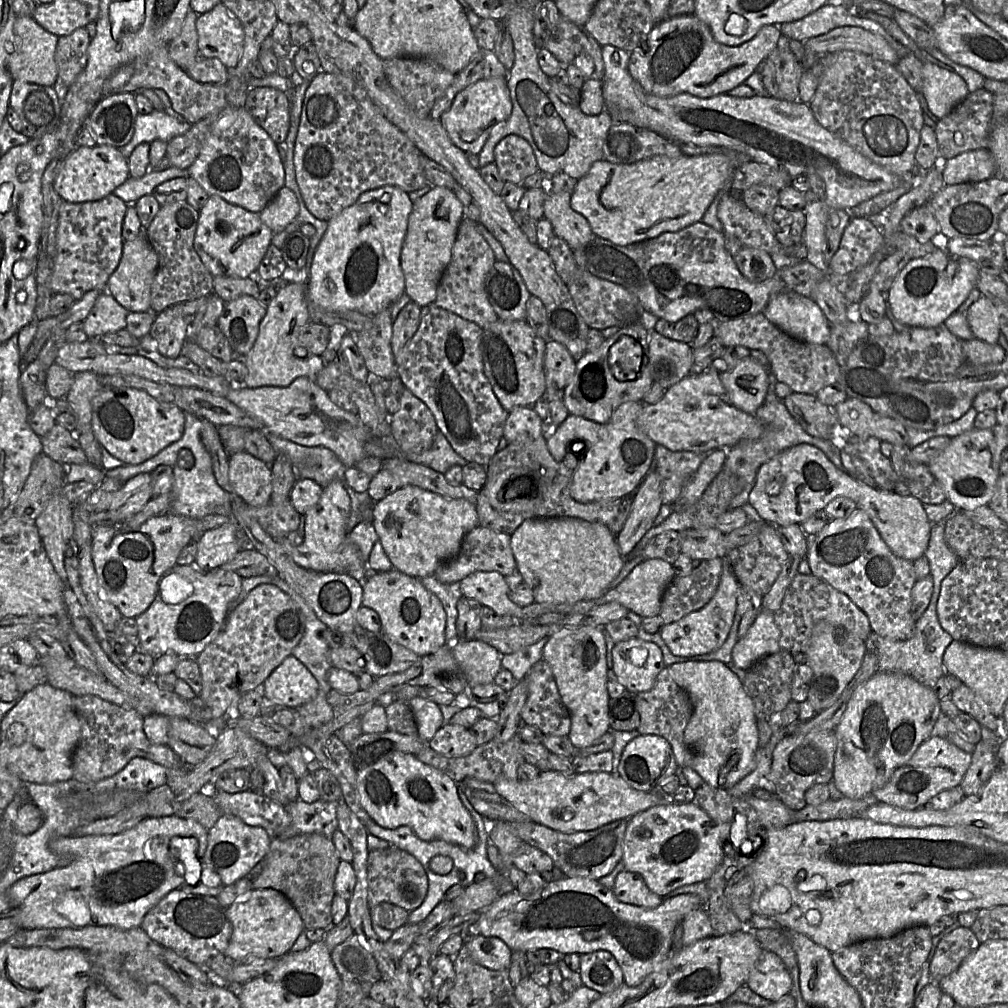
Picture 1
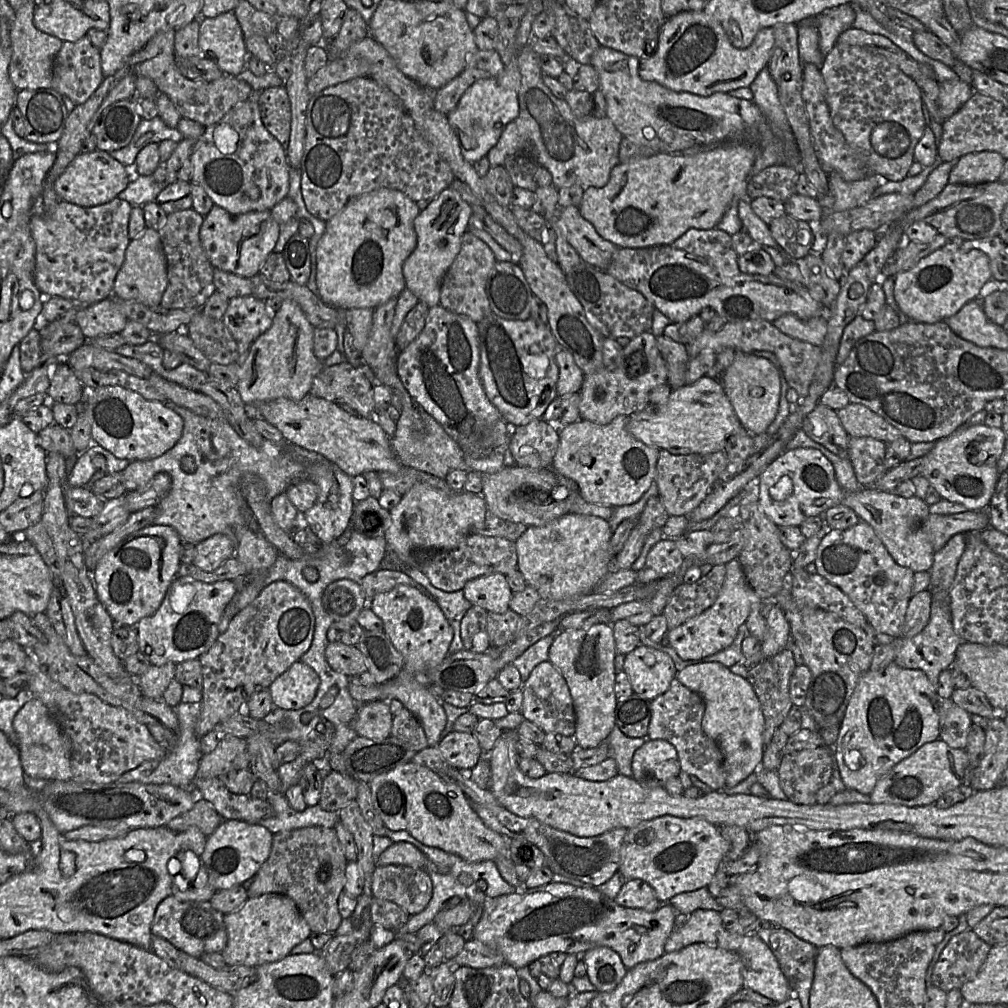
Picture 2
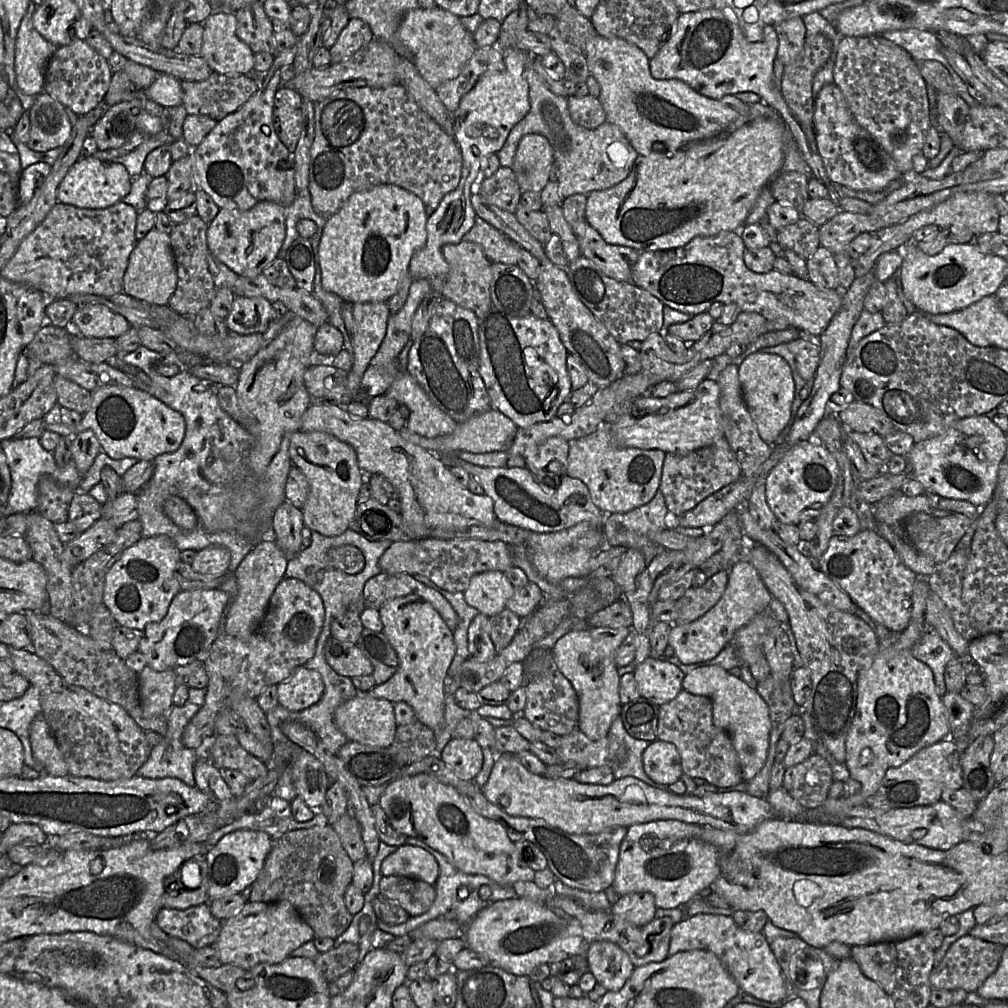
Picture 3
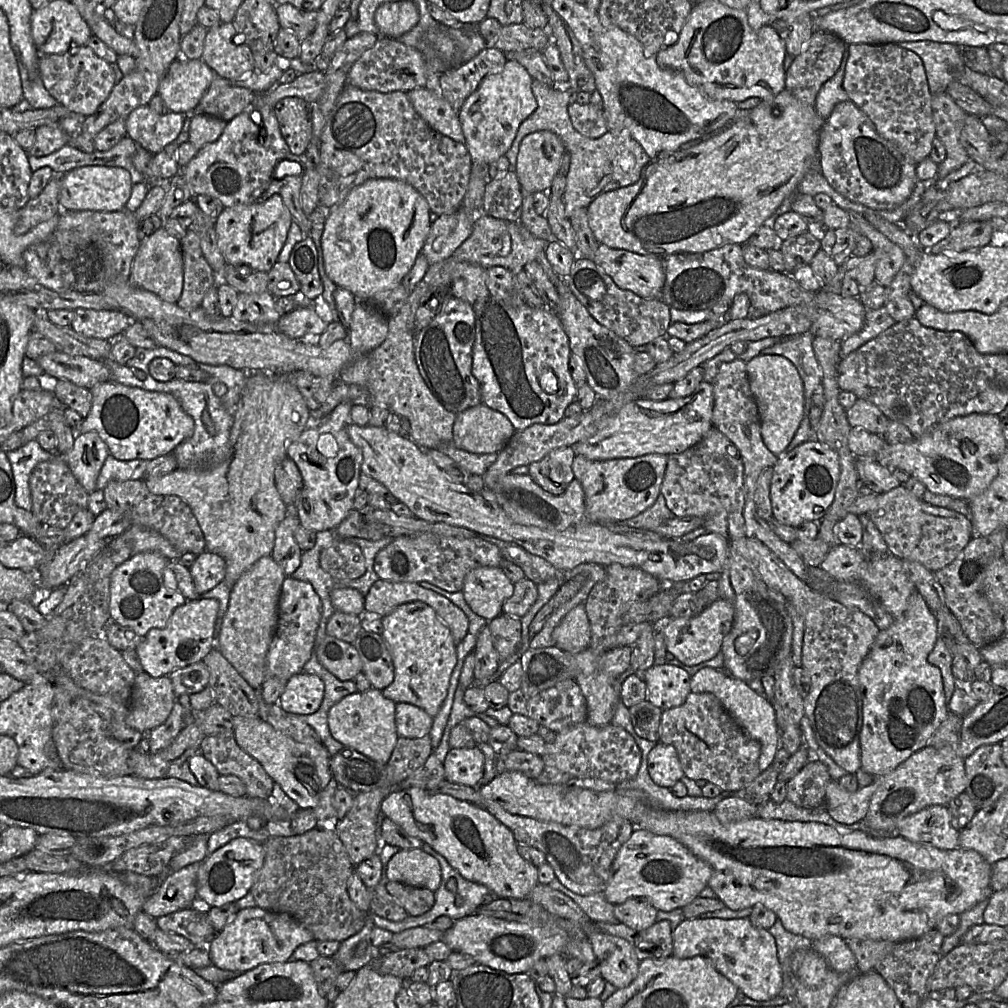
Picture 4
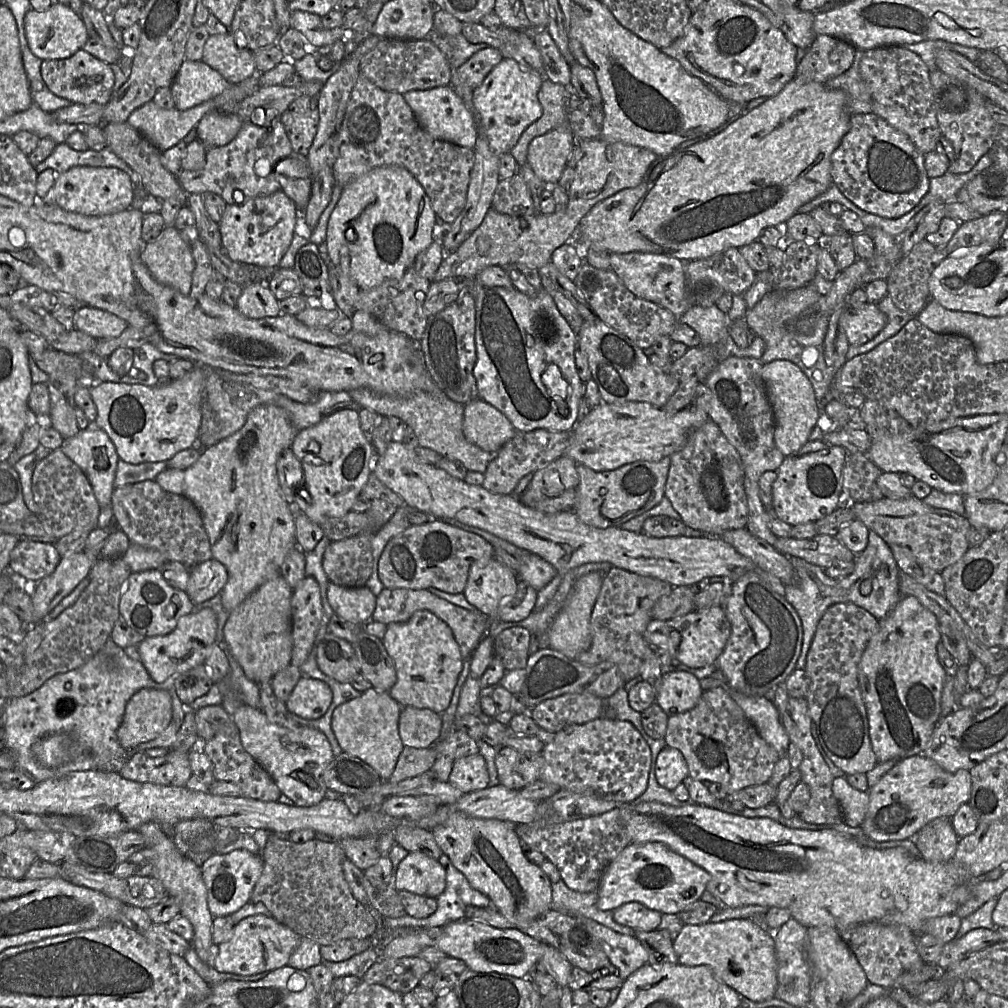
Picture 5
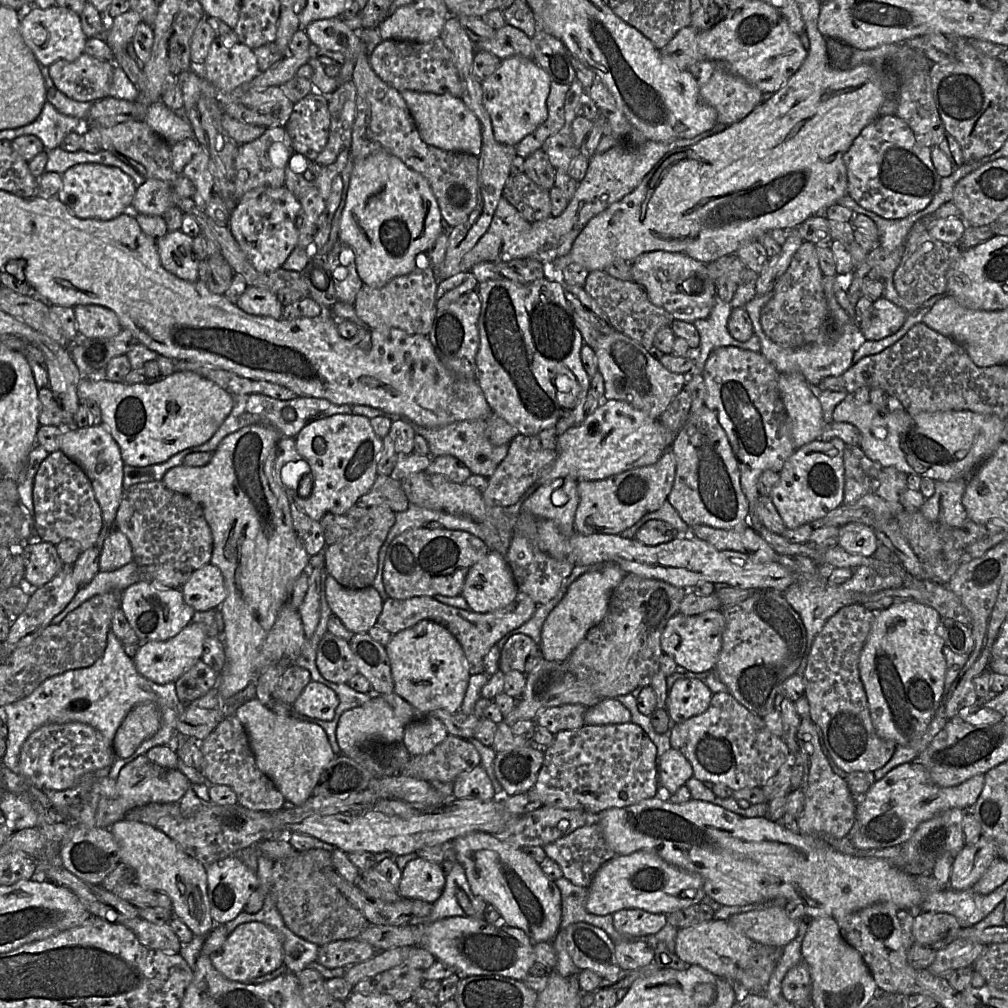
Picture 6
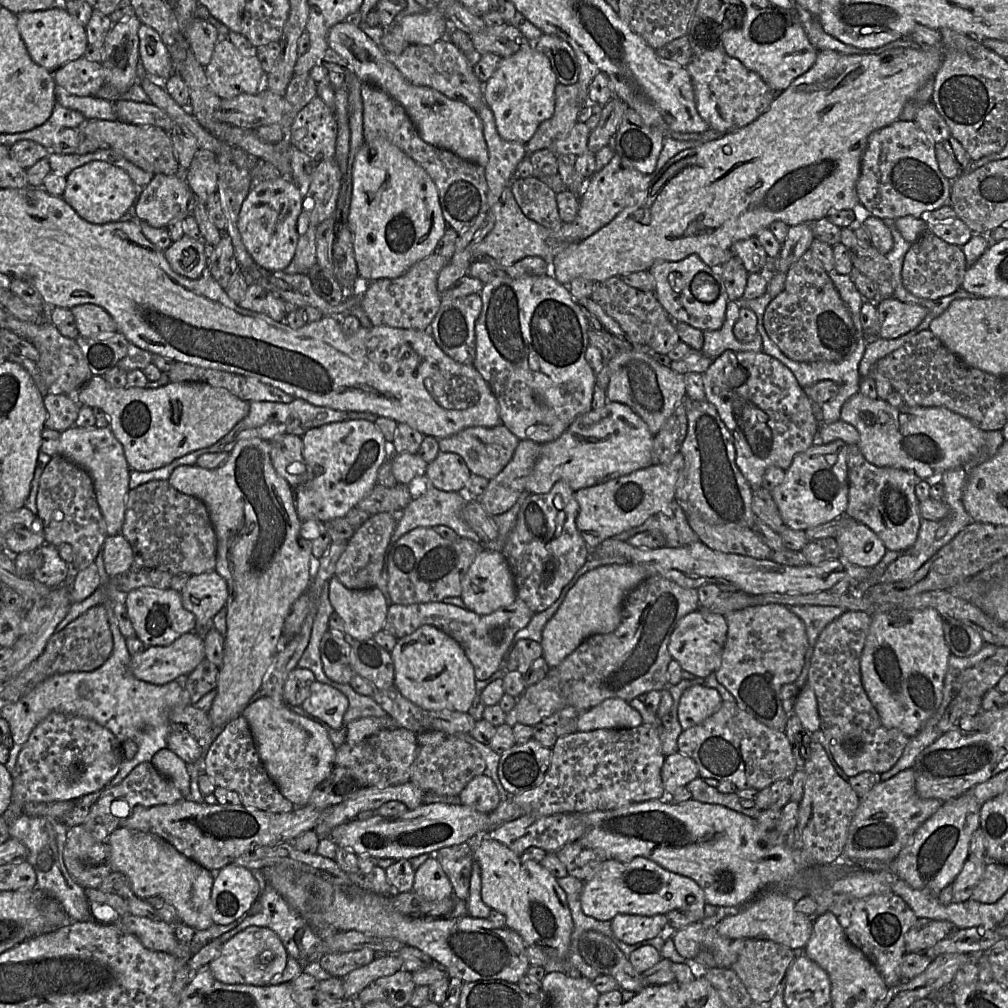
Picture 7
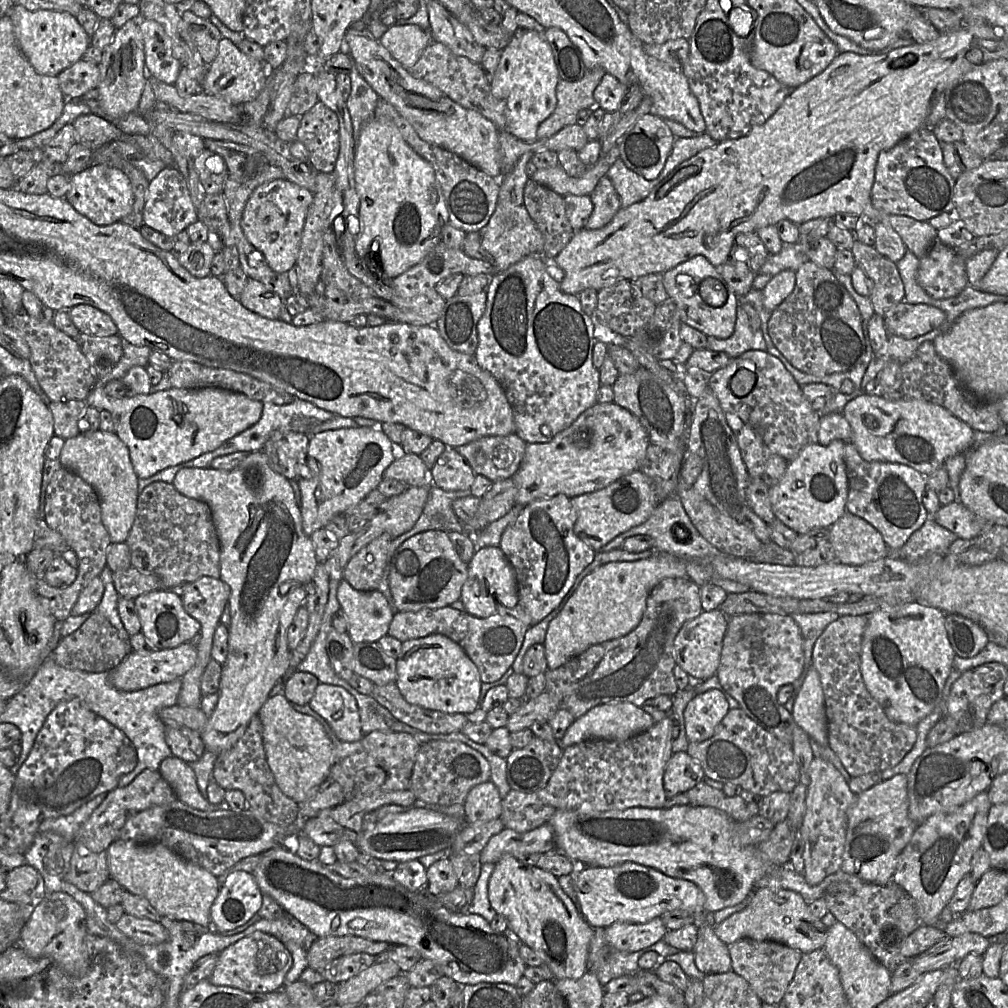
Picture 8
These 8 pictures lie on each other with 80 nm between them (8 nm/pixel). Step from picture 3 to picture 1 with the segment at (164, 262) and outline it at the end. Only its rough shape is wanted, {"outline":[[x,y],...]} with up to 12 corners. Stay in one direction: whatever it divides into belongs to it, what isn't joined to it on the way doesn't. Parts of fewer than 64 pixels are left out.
{"outline":[[143,229],[124,241],[105,290],[128,312],[151,311],[158,255]]}

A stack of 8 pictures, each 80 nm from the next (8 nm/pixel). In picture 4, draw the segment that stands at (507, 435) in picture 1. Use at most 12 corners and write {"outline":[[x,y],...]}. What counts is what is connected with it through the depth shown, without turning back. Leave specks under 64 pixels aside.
{"outline":[[572,447],[550,451],[528,466],[532,479],[544,484],[549,477],[556,488],[575,478]]}

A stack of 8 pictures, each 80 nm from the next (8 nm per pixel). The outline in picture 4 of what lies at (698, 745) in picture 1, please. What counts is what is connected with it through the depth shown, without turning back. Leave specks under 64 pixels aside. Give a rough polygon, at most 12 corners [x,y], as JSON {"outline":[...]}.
{"outline":[[711,667],[691,676],[693,693],[715,695],[760,743],[761,772],[773,763],[781,730],[766,696]]}

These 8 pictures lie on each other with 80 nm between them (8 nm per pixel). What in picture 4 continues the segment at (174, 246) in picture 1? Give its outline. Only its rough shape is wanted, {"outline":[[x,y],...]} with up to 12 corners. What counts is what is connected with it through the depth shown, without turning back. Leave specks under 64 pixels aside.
{"outline":[[188,228],[180,243],[183,290],[176,303],[196,309],[218,280],[200,238]]}

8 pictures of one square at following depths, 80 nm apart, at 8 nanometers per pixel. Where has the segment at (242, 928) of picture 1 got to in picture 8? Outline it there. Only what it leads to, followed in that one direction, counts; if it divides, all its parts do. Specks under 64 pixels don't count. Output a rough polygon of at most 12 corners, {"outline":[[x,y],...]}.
{"outline":[[257,930],[219,953],[208,980],[249,993],[284,987],[291,953]]}

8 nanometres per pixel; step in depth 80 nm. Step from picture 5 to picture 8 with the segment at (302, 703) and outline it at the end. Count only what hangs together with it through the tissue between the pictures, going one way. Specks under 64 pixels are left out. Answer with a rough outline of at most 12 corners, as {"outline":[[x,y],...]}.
{"outline":[[319,683],[308,704],[340,742],[364,736],[356,699]]}

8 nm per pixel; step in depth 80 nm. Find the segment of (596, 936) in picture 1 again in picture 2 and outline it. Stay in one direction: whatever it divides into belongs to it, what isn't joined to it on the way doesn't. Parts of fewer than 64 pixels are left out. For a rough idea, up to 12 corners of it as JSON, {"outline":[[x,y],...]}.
{"outline":[[550,882],[486,897],[473,938],[527,967],[606,946],[665,953],[677,911]]}

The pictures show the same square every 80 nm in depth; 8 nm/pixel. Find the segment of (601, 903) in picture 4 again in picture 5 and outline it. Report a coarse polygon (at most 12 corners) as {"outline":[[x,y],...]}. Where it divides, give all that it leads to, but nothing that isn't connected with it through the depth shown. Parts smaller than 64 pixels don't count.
{"outline":[[562,879],[552,883],[555,910],[582,915],[624,935],[634,929],[600,910],[597,891],[578,892]]}

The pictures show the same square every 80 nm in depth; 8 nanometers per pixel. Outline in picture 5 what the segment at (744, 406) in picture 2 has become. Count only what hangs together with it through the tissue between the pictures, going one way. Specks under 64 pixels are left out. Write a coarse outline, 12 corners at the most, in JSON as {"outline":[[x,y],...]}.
{"outline":[[789,360],[763,365],[776,447],[808,441],[820,409],[808,377]]}

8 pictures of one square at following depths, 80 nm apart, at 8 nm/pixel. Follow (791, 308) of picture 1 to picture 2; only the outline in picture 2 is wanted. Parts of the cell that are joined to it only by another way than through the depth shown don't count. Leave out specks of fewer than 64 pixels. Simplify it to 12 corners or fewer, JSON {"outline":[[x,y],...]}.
{"outline":[[792,314],[772,322],[784,334],[820,347],[826,316],[802,320]]}

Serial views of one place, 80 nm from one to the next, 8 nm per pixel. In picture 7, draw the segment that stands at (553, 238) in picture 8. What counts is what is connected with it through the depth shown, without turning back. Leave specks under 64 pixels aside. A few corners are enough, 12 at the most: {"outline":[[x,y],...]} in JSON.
{"outline":[[536,177],[514,178],[523,214],[552,231],[563,224],[556,193]]}

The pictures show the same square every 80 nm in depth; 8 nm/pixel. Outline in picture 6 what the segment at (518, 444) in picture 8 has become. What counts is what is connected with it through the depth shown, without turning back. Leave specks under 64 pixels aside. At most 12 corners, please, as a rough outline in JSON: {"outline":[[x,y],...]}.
{"outline":[[485,420],[414,426],[432,457],[451,455],[489,478],[506,457]]}

